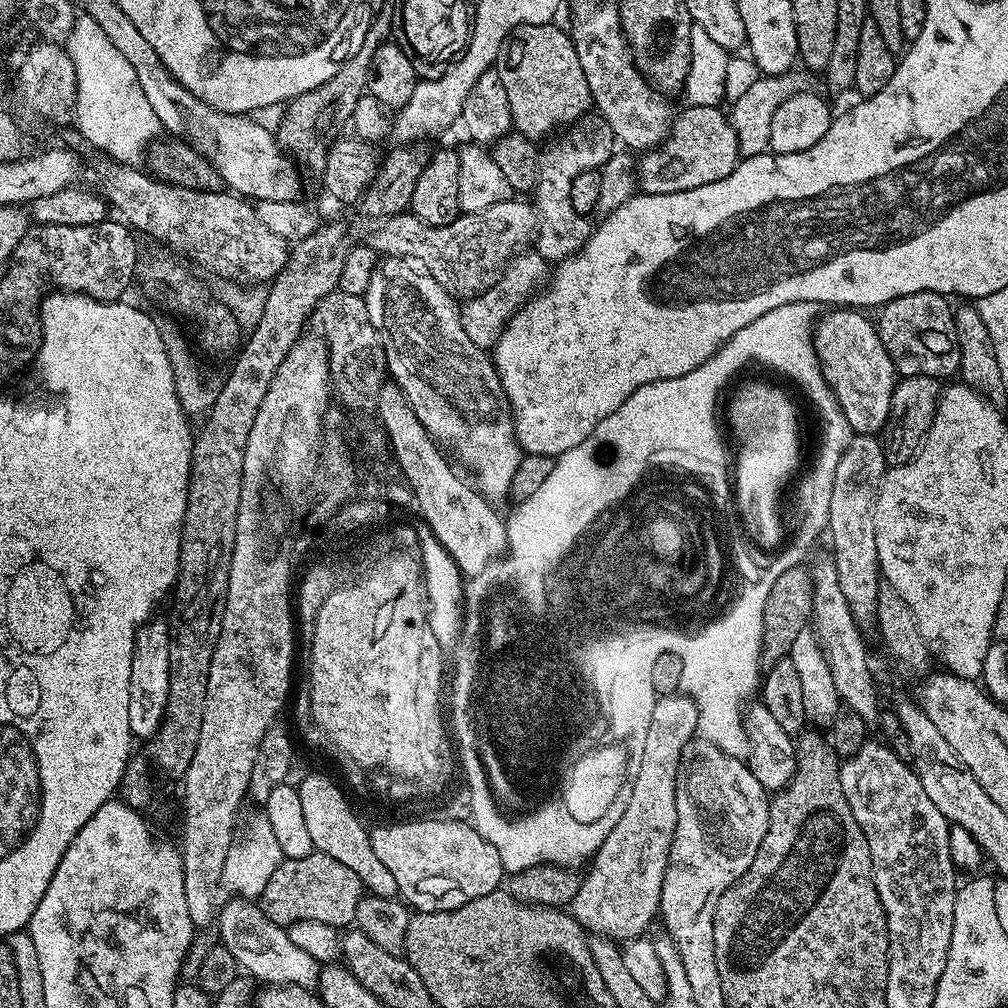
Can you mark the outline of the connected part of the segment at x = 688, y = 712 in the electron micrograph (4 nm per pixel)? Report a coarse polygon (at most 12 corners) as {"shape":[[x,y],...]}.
{"shape":[[659,697],[641,767],[570,914],[643,937],[660,910],[698,708]]}

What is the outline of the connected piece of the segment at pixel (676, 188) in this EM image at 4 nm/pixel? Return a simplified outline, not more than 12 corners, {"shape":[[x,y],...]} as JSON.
{"shape":[[688,106],[639,157],[641,193],[710,186],[740,163],[723,107]]}

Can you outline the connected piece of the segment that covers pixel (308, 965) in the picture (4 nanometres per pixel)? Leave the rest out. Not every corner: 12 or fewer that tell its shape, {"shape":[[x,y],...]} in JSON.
{"shape":[[231,897],[219,941],[268,986],[313,989],[319,962],[255,901]]}

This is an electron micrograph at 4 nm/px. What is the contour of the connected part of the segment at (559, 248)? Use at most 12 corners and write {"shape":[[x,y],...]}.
{"shape":[[598,114],[543,145],[534,248],[549,262],[592,236],[570,203],[578,174],[618,144]]}

